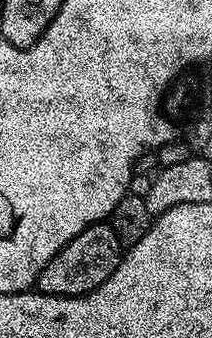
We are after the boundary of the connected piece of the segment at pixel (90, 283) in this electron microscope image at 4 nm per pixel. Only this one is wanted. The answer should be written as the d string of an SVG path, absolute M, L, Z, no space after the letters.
M107 222L95 223L78 233L44 266L36 287L41 295L89 295L114 273L121 258L122 246L114 229Z

